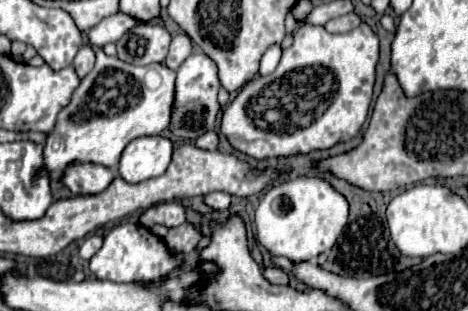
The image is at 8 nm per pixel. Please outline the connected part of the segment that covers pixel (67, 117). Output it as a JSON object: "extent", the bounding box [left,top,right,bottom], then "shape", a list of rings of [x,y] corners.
{"extent":[42,48,176,182],"shape":[[[94,48],[94,52],[96,66],[80,80],[78,94],[72,94],[70,104],[60,110],[54,128],[46,134],[42,166],[56,182],[62,180],[66,166],[72,162],[116,168],[128,142],[140,136],[156,136],[168,128],[176,72],[164,64],[126,64],[106,56],[102,48]]]}

